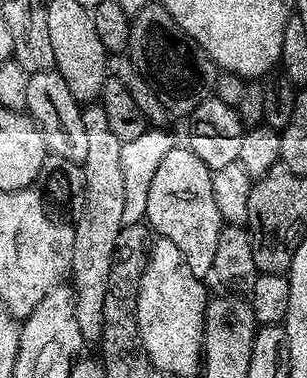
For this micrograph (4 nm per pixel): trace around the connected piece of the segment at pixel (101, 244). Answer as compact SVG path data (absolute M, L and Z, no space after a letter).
M101 105L83 106L82 120L84 134L88 137L88 153L80 165L83 181L80 198L82 212L78 215L78 223L73 224L74 244L70 275L74 279L72 290L76 325L80 327L83 340L98 341L102 337L102 309L106 300L110 266L114 260L114 246L124 226L124 177L120 173L120 149L123 142L116 137L116 133L112 133Z

